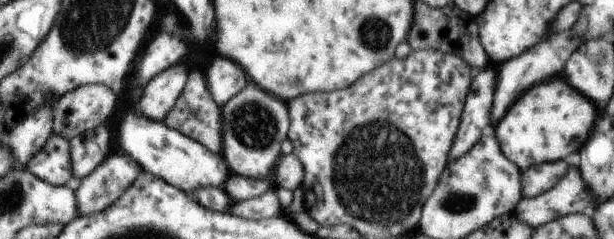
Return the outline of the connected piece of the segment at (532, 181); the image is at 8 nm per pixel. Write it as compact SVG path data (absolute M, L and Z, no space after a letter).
M555 161L522 171L523 197L536 197L551 190L568 173L569 167L565 161Z

